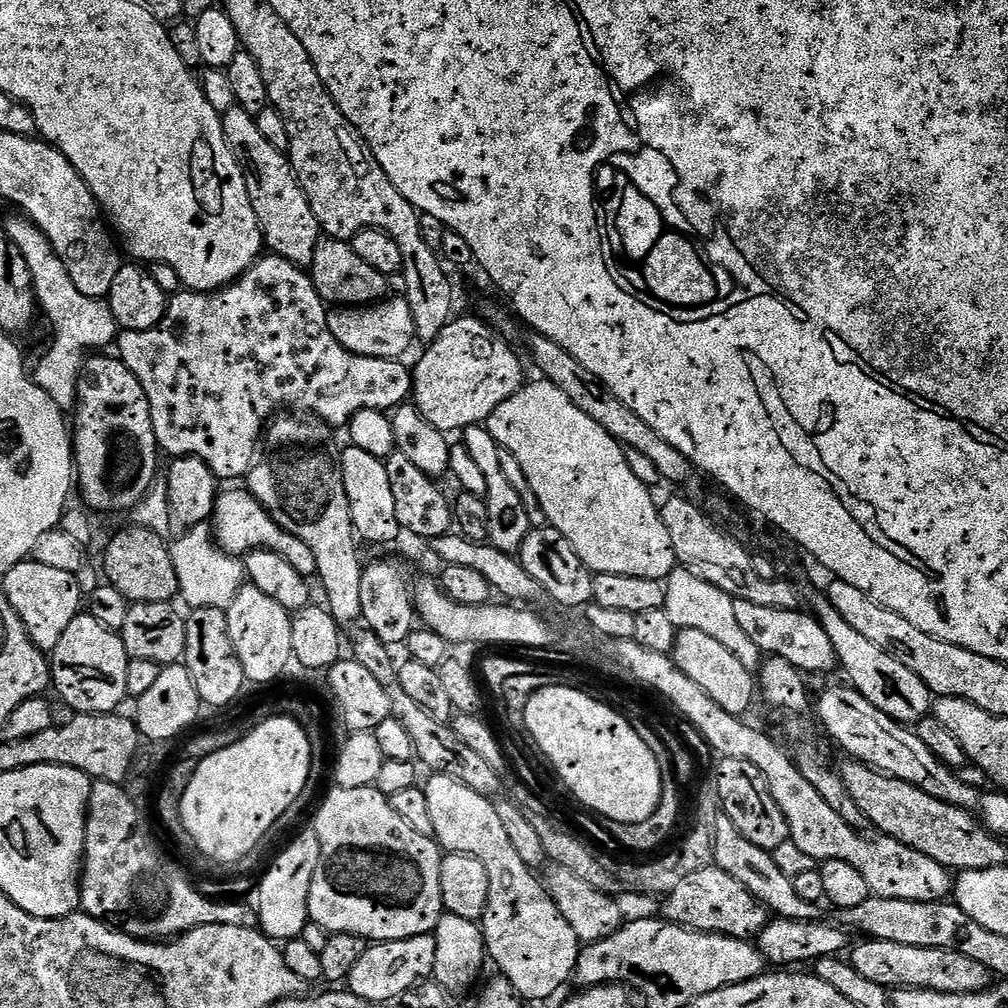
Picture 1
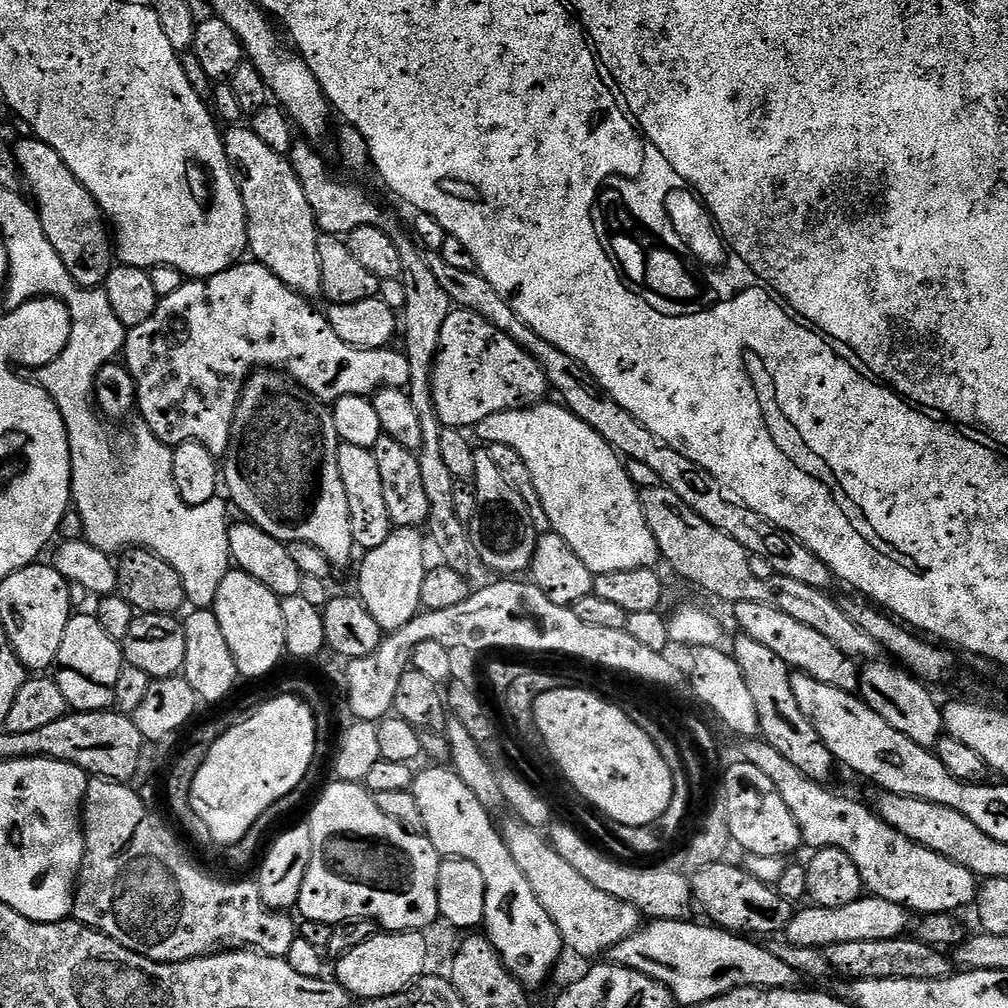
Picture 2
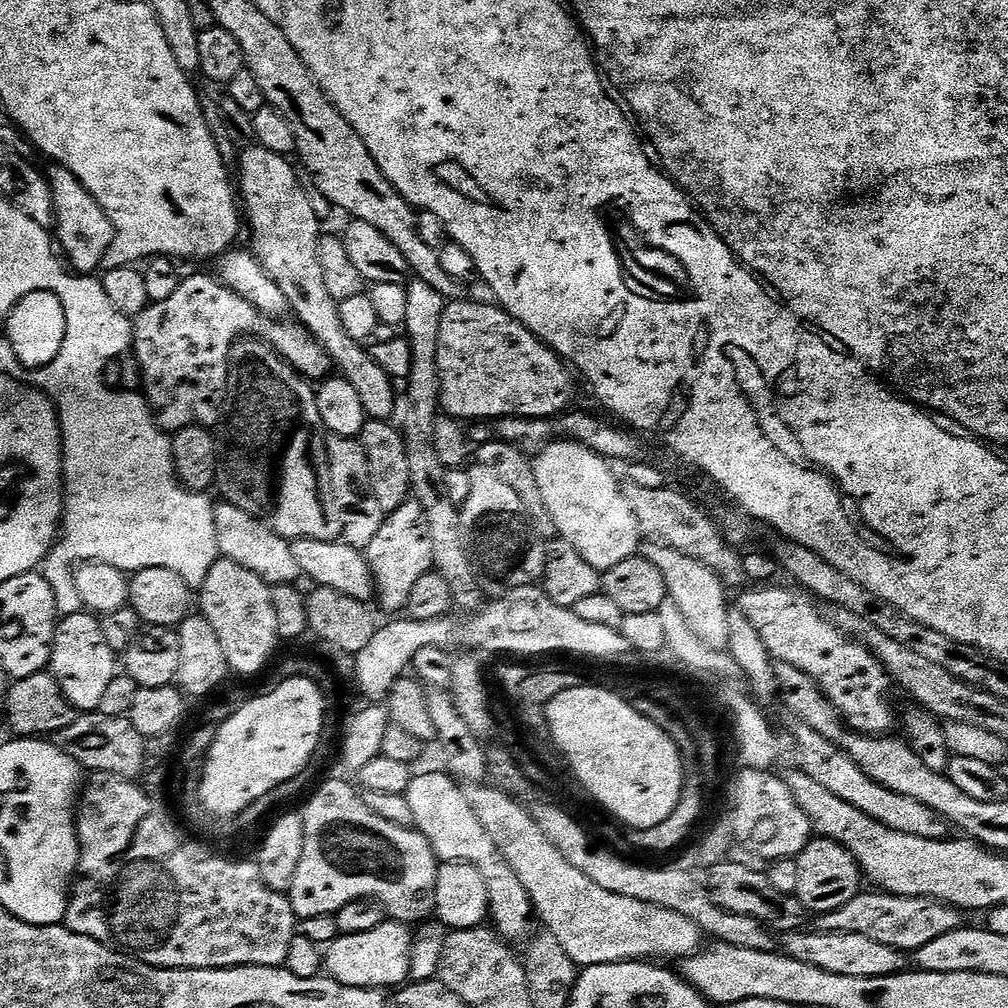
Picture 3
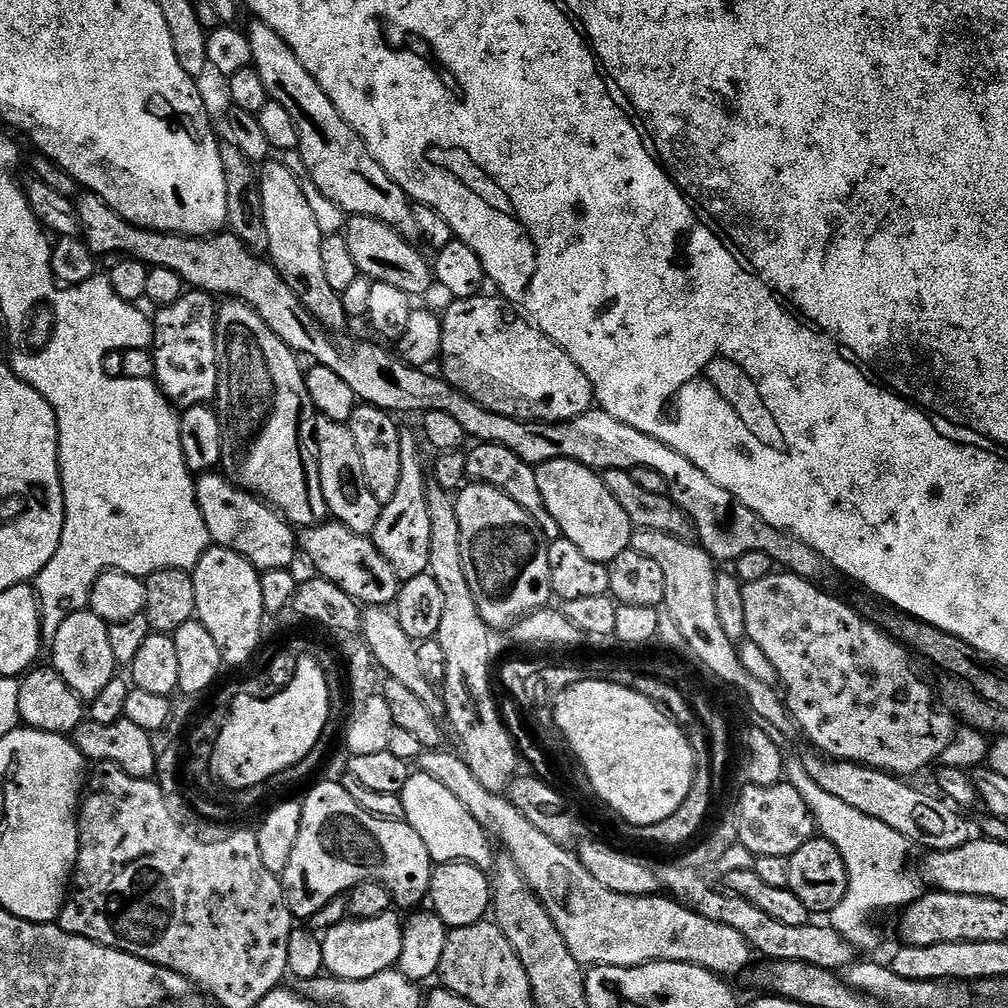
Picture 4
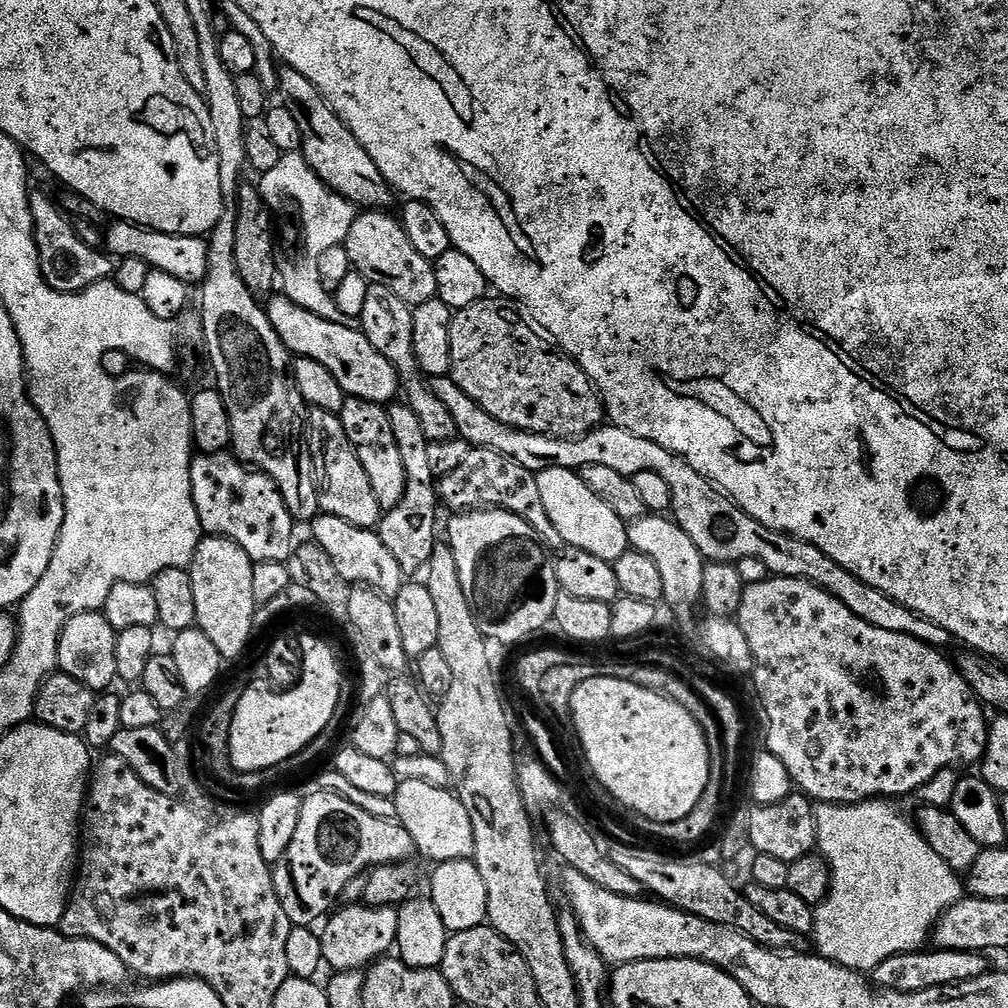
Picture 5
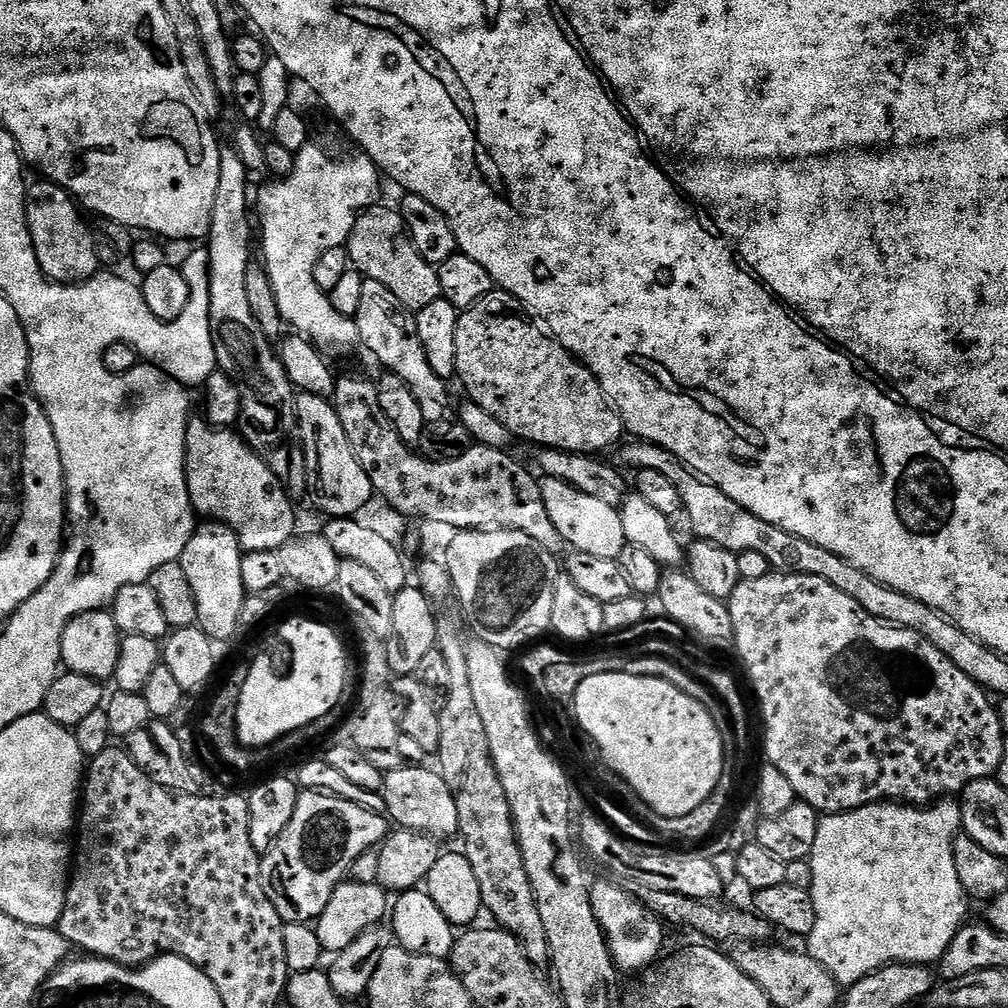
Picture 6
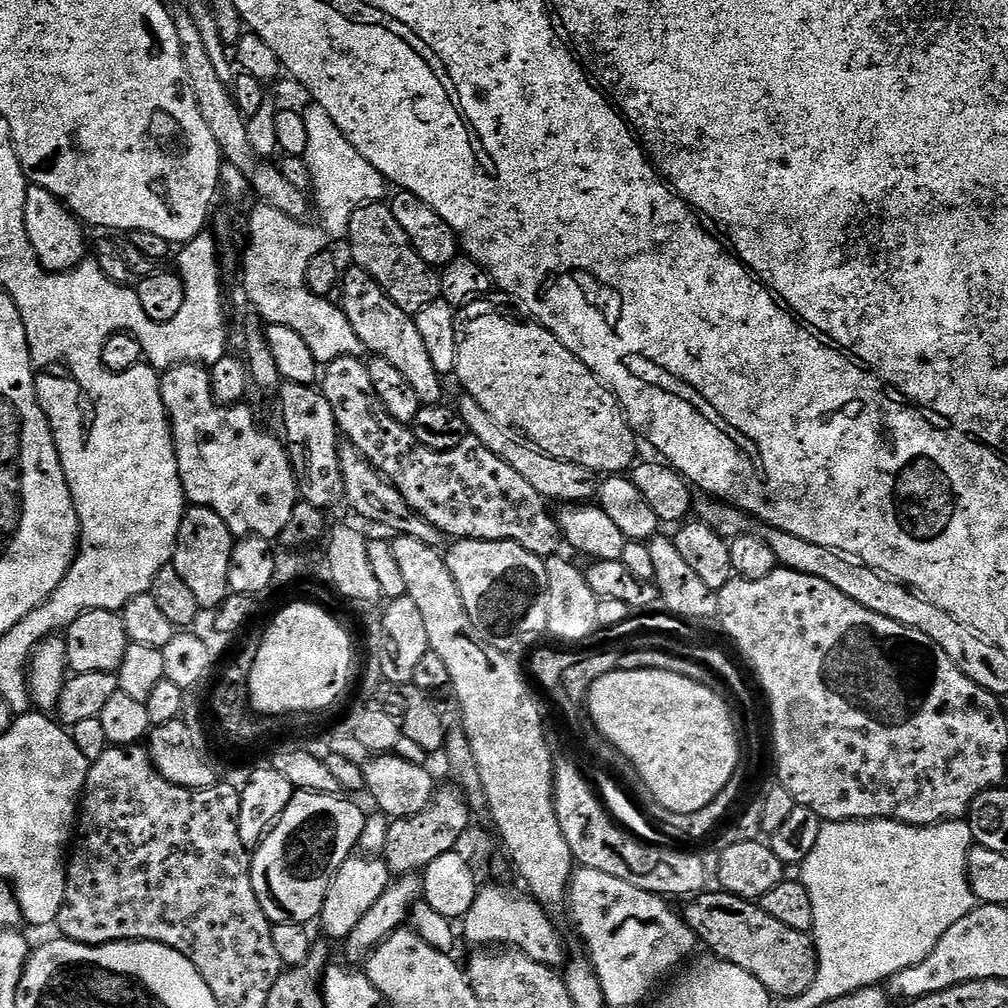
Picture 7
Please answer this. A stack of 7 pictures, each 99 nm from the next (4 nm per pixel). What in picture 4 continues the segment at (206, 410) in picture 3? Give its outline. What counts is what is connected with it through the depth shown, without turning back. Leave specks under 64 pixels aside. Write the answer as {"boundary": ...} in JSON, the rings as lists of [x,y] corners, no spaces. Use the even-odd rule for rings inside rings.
{"boundary":[[[185,291],[178,302],[163,305],[154,316],[152,325],[152,368],[160,393],[177,409],[193,408],[199,404],[208,406],[217,399],[218,362],[216,361],[216,309],[217,301],[207,292]]]}

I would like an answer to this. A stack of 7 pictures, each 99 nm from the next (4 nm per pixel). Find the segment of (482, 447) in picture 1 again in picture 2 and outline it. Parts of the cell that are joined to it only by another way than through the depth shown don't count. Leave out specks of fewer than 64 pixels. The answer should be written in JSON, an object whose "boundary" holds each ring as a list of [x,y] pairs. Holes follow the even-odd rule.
{"boundary":[[[486,450],[476,453],[472,480],[476,513],[470,525],[470,535],[475,559],[480,559],[490,571],[496,572],[492,574],[504,578],[516,578],[527,573],[532,566],[538,533],[522,494],[518,494],[518,490],[514,490],[514,486],[502,478],[502,470],[494,466],[494,458],[490,458]]]}

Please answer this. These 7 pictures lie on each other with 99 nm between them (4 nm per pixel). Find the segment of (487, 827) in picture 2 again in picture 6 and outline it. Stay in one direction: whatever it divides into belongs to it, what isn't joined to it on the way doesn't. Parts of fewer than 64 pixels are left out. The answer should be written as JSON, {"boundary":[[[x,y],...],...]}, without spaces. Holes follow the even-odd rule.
{"boundary":[[[405,766],[394,770],[385,775],[382,795],[388,807],[387,815],[393,821],[396,819],[400,828],[408,828],[411,832],[427,832],[429,836],[437,838],[455,837],[460,831],[454,794],[450,794],[450,786],[446,786],[439,771],[432,769],[431,772],[428,766]]]}

